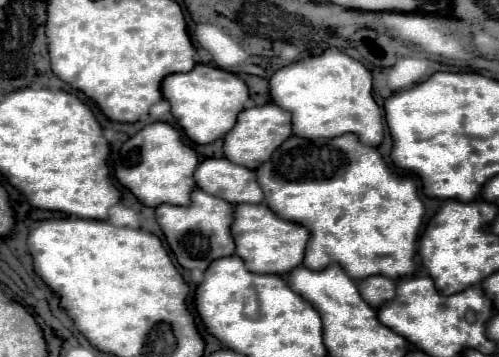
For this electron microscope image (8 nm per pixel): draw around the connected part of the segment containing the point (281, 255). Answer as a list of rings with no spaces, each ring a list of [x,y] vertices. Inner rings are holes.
[[[235,204],[231,236],[235,242],[235,254],[245,262],[247,270],[255,274],[289,274],[293,266],[301,264],[305,242],[309,240],[307,230],[277,218],[265,204]]]

